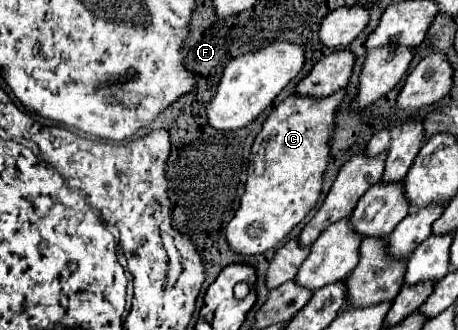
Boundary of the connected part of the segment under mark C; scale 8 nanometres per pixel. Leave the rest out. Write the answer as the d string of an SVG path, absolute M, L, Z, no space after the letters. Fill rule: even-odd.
M344 90L322 100L290 96L266 118L262 132L252 144L252 152L264 146L264 174L252 174L246 180L240 208L226 226L226 242L234 254L246 258L274 248L314 208L328 164L334 110L342 102L342 96ZM268 184L272 184L272 190Z

